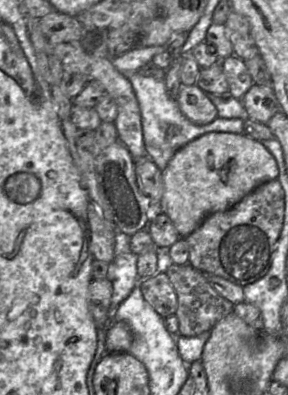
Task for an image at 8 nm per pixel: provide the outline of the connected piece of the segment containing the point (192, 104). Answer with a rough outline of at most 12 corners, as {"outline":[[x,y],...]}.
{"outline":[[196,84],[182,85],[176,101],[194,124],[218,117],[215,105]]}

